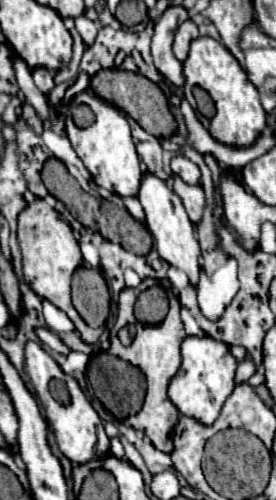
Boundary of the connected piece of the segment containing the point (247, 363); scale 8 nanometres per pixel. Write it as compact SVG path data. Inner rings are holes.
M247 353L243 361L239 361L239 367L237 367L237 377L235 381L241 383L241 381L247 381L251 375L255 373L255 363L253 363L253 357Z

